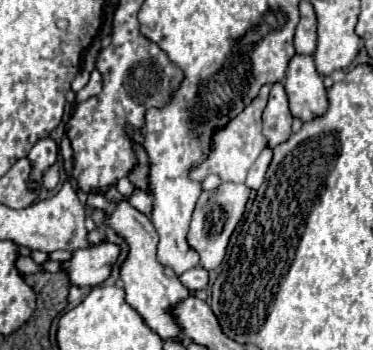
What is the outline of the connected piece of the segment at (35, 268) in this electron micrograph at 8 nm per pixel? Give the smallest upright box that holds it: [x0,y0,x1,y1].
[16,250,42,274]

